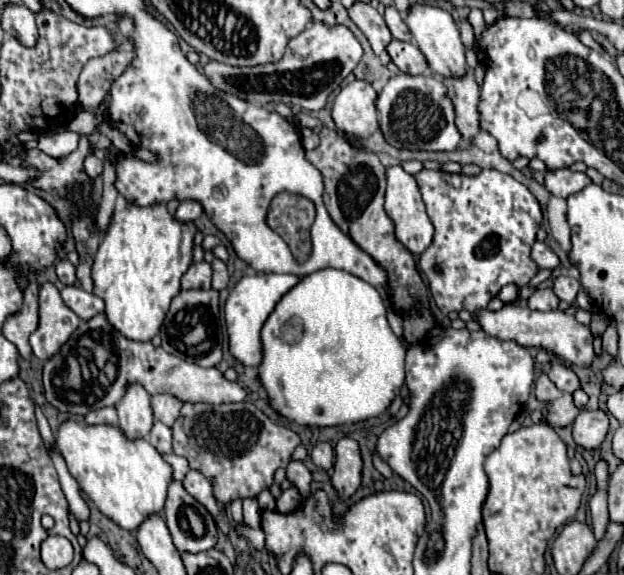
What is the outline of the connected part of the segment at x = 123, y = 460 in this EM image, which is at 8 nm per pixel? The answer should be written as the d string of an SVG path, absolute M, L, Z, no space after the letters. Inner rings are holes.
M65 420L55 432L53 448L65 458L67 468L81 490L121 528L135 532L149 514L163 510L173 470L147 440L129 440L119 426L111 424L91 426Z

